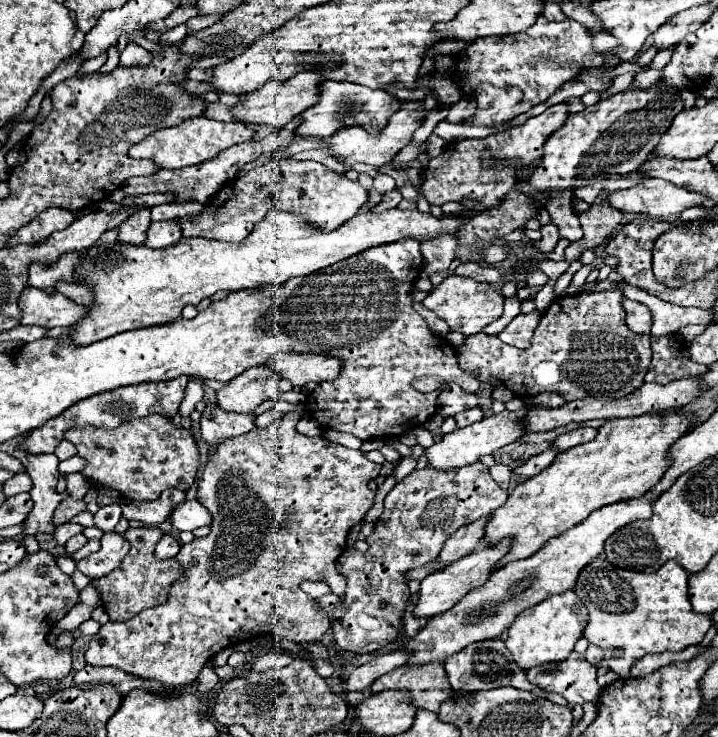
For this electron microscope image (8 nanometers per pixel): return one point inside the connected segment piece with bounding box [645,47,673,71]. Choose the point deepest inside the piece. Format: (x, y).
(661, 59)

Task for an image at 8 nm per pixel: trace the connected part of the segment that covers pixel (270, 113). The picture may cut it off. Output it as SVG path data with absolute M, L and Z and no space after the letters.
M309 71L297 73L287 81L267 81L259 89L241 95L239 103L235 107L231 107L229 111L235 115L237 121L267 123L267 125L273 125L275 129L281 129L295 115L305 111L309 105L317 103L317 81L321 81L321 77L317 73L309 73Z

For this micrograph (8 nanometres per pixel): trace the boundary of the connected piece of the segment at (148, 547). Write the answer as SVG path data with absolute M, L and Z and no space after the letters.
M129 527L123 533L123 537L131 545L131 549L125 555L125 559L121 561L121 565L117 569L113 569L109 575L91 581L91 585L97 589L97 593L103 601L109 621L123 623L123 621L129 621L133 615L141 613L143 609L165 603L169 597L171 585L177 579L181 579L183 565L179 565L179 561L175 557L163 559L163 561L155 557L155 545L163 534L159 527L137 527L137 529Z

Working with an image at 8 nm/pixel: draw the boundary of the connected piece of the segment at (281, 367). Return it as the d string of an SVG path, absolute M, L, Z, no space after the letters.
M281 353L271 357L265 363L269 369L277 371L283 379L291 381L295 387L303 387L311 381L323 383L337 377L341 369L341 361L337 357L327 355L297 355L297 353Z

